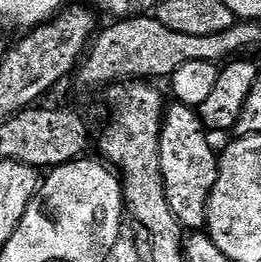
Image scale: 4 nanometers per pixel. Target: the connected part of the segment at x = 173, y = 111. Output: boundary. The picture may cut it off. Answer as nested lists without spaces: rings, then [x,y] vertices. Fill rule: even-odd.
[[[176,102],[170,103],[165,109],[165,118],[161,122],[161,137],[159,138],[159,166],[163,170],[163,186],[167,190],[167,202],[171,206],[171,214],[175,214],[175,218],[179,218],[182,229],[185,230],[201,230],[207,225],[207,206],[211,198],[211,190],[217,181],[217,165],[219,163],[218,153],[213,153],[213,144],[211,141],[210,133],[207,131],[204,124],[201,123],[201,117],[194,109],[187,107],[185,104],[178,104]]]

